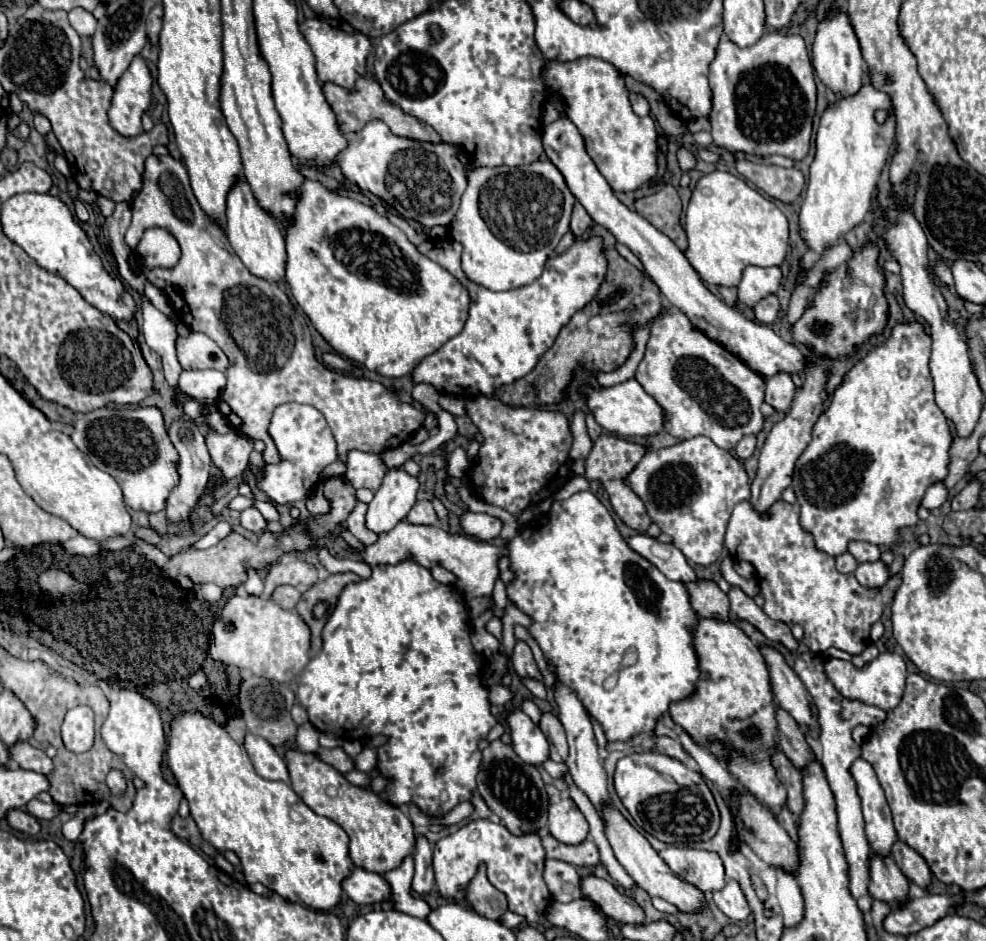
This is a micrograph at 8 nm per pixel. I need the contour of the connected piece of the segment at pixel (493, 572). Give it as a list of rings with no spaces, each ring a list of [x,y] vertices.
[[[401,520],[393,530],[379,534],[377,544],[367,546],[361,554],[369,566],[383,566],[383,564],[399,564],[405,560],[413,560],[423,568],[433,568],[435,564],[447,568],[457,576],[457,592],[471,600],[471,598],[491,598],[493,586],[497,582],[497,558],[503,552],[505,544],[483,542],[471,538],[463,532],[447,532],[439,526],[417,526]]]

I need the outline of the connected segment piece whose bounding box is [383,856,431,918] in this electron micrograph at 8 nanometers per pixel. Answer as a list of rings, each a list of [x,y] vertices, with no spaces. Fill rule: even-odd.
[[[409,856],[403,860],[403,864],[383,876],[387,884],[391,886],[391,904],[393,910],[405,912],[415,918],[427,918],[427,912],[431,910],[423,898],[415,898],[411,894],[411,880],[413,880],[413,858]]]

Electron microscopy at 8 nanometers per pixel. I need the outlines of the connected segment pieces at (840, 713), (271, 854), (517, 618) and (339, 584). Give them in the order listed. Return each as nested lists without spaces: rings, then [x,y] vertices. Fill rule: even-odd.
[[[805,652],[799,654],[795,660],[793,670],[797,672],[797,676],[801,678],[801,682],[805,684],[805,688],[809,690],[809,694],[815,700],[817,706],[817,720],[821,726],[821,736],[819,742],[823,746],[823,754],[821,754],[821,764],[827,776],[827,782],[831,784],[831,792],[835,796],[835,804],[837,804],[837,818],[839,818],[839,834],[841,834],[841,842],[843,842],[843,850],[847,856],[847,864],[849,864],[849,888],[851,894],[855,896],[859,910],[863,912],[863,916],[869,920],[869,912],[871,912],[871,904],[873,898],[869,894],[869,866],[871,866],[871,848],[869,848],[869,840],[867,840],[867,832],[865,832],[865,820],[863,820],[863,810],[861,810],[861,800],[857,794],[857,784],[849,772],[851,764],[859,758],[859,748],[855,744],[855,740],[851,738],[853,728],[859,725],[875,727],[885,720],[887,712],[869,704],[859,704],[859,702],[851,702],[851,700],[843,700],[843,696],[839,696],[839,692],[835,692],[833,684],[827,680],[827,676],[823,674],[823,662],[825,658],[813,652]]]
[[[203,712],[179,714],[171,722],[167,766],[175,774],[177,784],[189,802],[191,816],[201,830],[203,840],[207,840],[217,852],[235,852],[243,864],[247,884],[261,882],[285,900],[299,902],[315,910],[331,910],[339,902],[341,880],[351,870],[347,848],[349,840],[345,830],[333,820],[317,816],[285,782],[261,778],[255,772],[245,748],[237,744],[223,726]]]
[[[507,606],[507,614],[503,616],[503,650],[507,654],[513,652],[513,626],[515,624],[531,624],[533,618],[527,616],[525,612],[521,612],[517,606]]]
[[[353,572],[347,574],[331,574],[327,580],[313,584],[299,600],[297,612],[305,620],[305,624],[311,628],[311,650],[313,654],[319,654],[323,648],[321,630],[325,622],[329,620],[331,612],[335,610],[335,604],[343,592],[343,588],[351,582],[359,582],[361,578]]]

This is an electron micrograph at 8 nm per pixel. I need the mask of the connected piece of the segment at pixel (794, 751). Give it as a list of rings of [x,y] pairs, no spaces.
[[[781,708],[777,710],[777,722],[779,722],[779,732],[777,732],[777,740],[781,744],[783,754],[793,762],[795,768],[803,770],[807,768],[813,760],[815,754],[811,750],[811,746],[807,744],[807,738],[803,734],[803,730],[799,728],[799,724]]]

